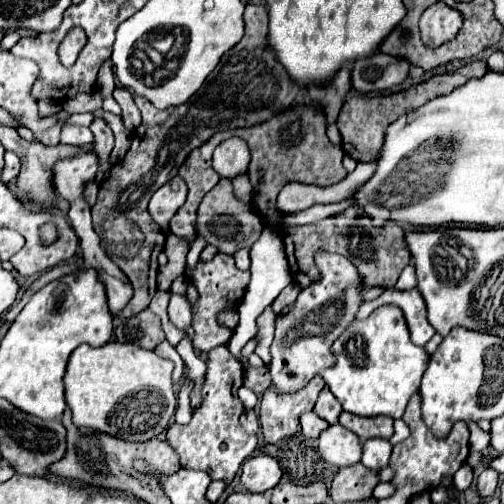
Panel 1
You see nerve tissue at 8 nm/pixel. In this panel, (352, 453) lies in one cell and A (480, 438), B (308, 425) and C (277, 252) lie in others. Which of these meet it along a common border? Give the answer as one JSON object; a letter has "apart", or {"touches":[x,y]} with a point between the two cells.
{"A":"apart","B":{"touches":[323,430]},"C":"apart"}

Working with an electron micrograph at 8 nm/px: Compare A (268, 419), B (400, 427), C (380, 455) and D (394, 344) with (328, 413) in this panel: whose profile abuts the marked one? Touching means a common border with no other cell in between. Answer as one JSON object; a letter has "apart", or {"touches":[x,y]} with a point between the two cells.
{"A":{"touches":[317,398]},"B":"apart","C":"apart","D":{"touches":[334,396]}}

